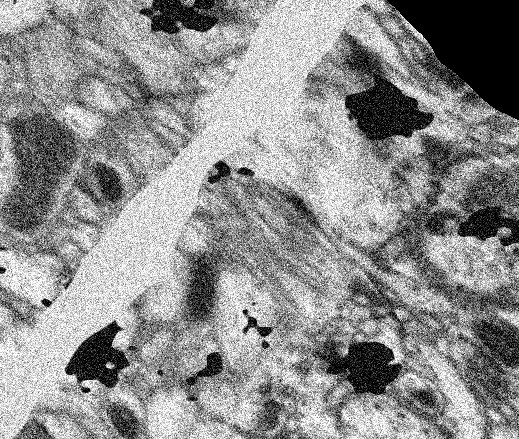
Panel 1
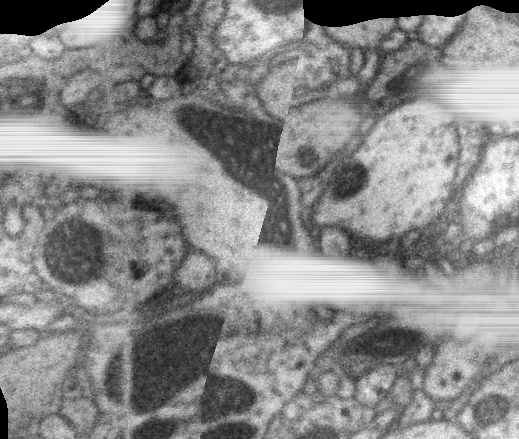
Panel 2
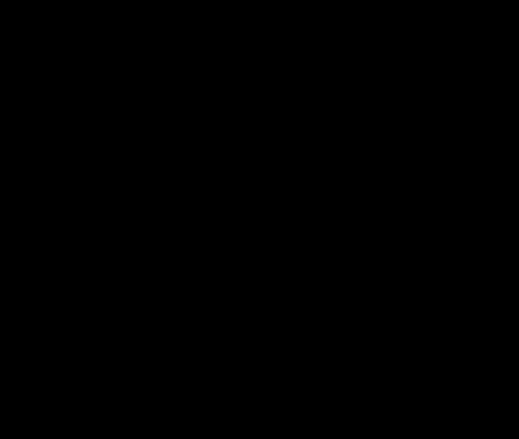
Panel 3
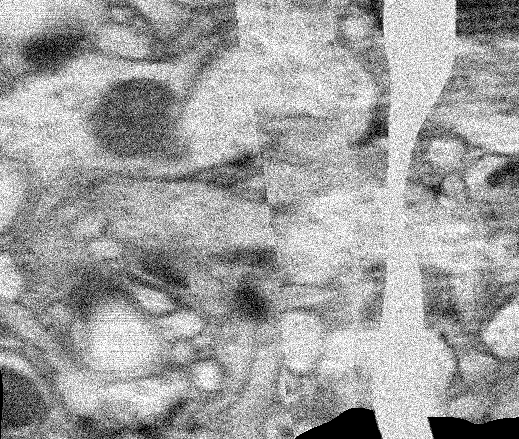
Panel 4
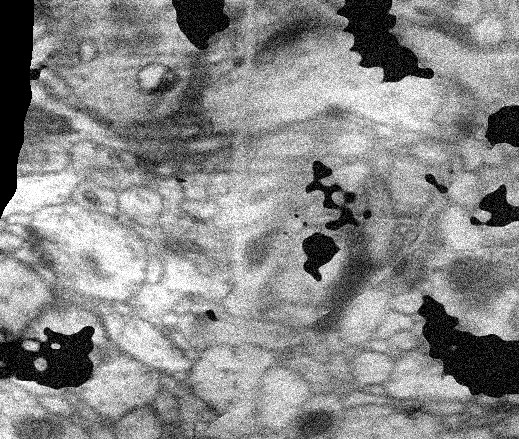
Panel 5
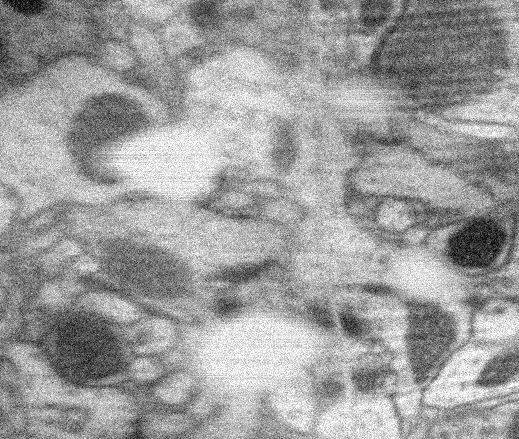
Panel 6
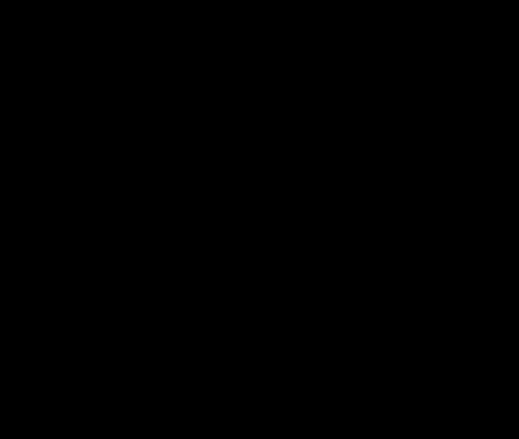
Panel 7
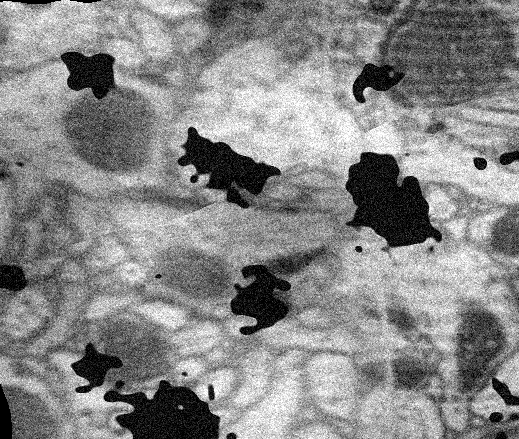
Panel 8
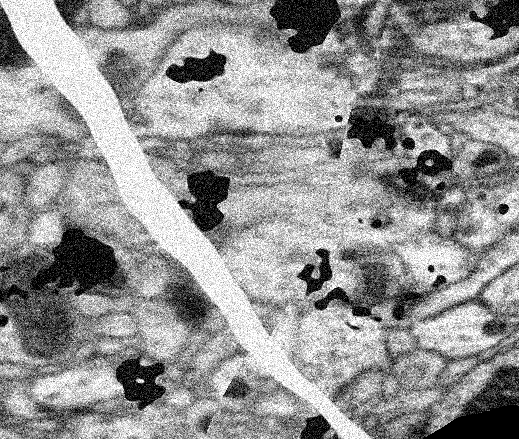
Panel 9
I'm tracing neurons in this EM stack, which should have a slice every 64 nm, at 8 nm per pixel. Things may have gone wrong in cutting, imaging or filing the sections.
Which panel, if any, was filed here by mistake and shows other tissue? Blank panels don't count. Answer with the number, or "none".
2

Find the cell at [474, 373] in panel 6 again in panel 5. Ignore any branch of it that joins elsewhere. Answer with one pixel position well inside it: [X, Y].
[115, 388]

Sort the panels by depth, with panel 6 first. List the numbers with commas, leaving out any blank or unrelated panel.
6, 8, 4, 9, 1, 5

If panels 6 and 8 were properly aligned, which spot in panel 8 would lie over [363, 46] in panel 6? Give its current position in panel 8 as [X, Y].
[371, 35]

